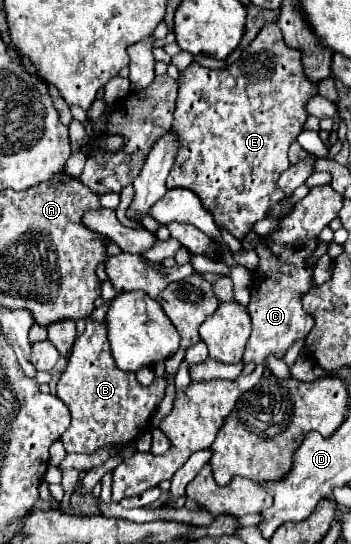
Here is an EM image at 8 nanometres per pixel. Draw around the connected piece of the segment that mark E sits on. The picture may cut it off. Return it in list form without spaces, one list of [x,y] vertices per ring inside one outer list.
[[[267,22],[255,40],[243,50],[241,58],[227,68],[211,70],[193,62],[189,68],[179,72],[179,98],[171,130],[181,138],[181,146],[173,170],[169,172],[167,188],[193,190],[201,198],[203,206],[213,214],[215,222],[227,228],[235,238],[243,240],[251,232],[251,226],[265,218],[269,206],[285,196],[277,188],[277,178],[289,168],[287,150],[301,134],[309,116],[305,110],[307,102],[317,94],[317,84],[303,72],[301,54],[285,46],[281,28],[275,22]]]

